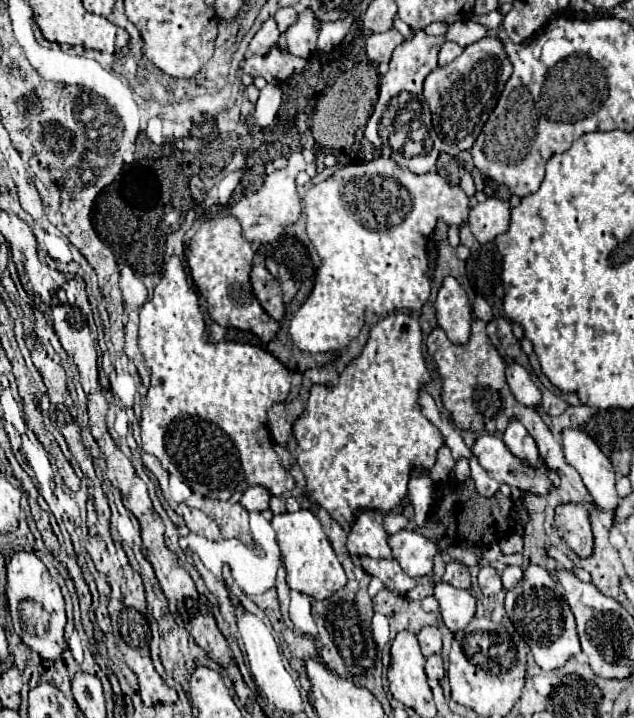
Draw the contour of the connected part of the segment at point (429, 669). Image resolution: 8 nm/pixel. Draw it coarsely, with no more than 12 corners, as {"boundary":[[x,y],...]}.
{"boundary":[[431,656],[425,664],[429,678],[445,678],[443,658]]}

